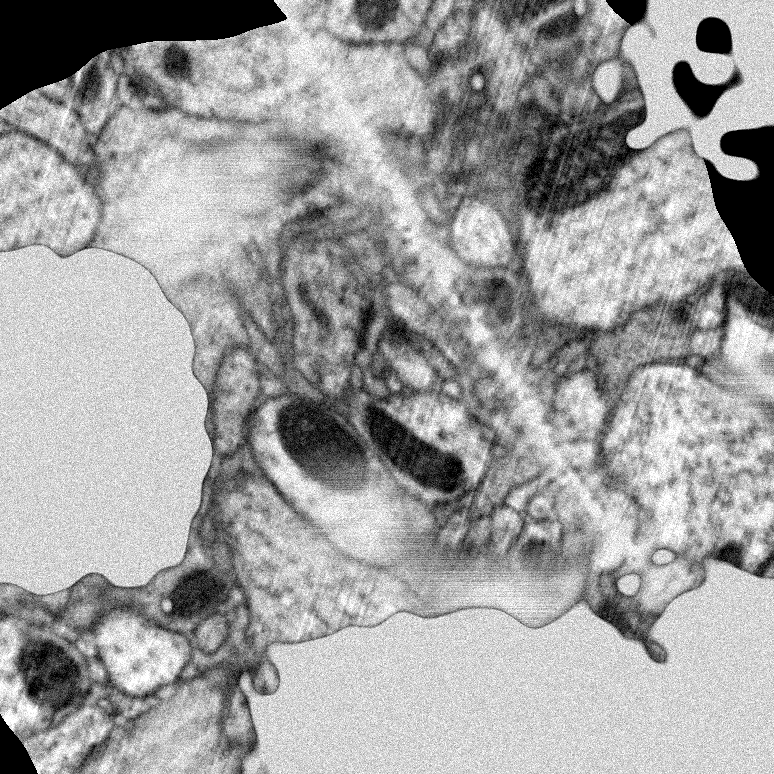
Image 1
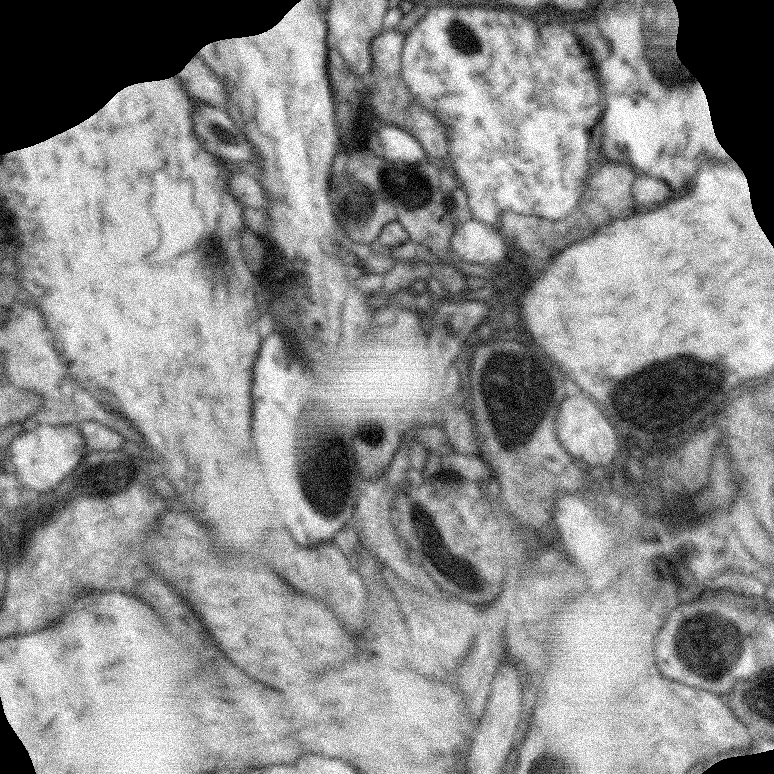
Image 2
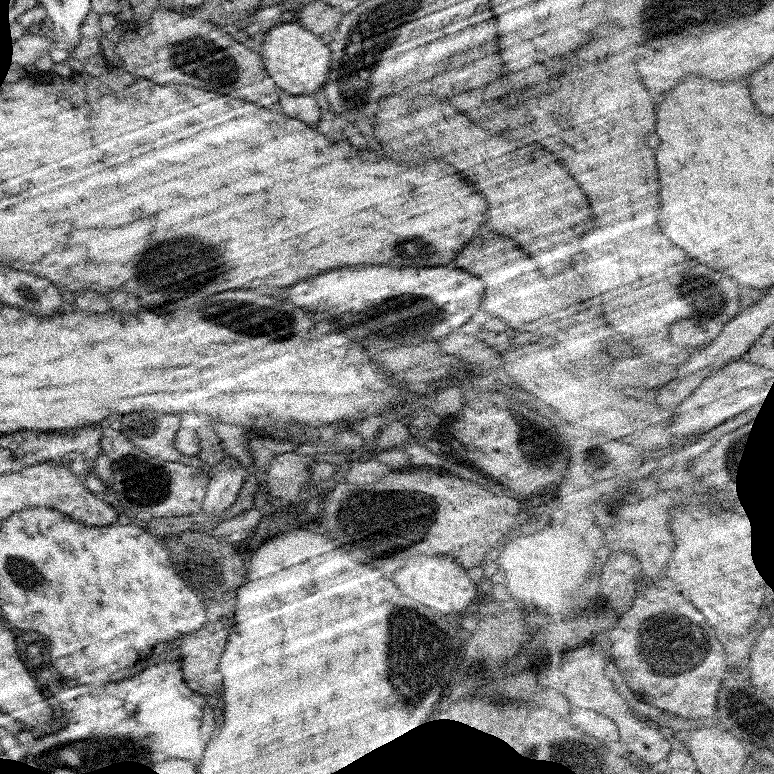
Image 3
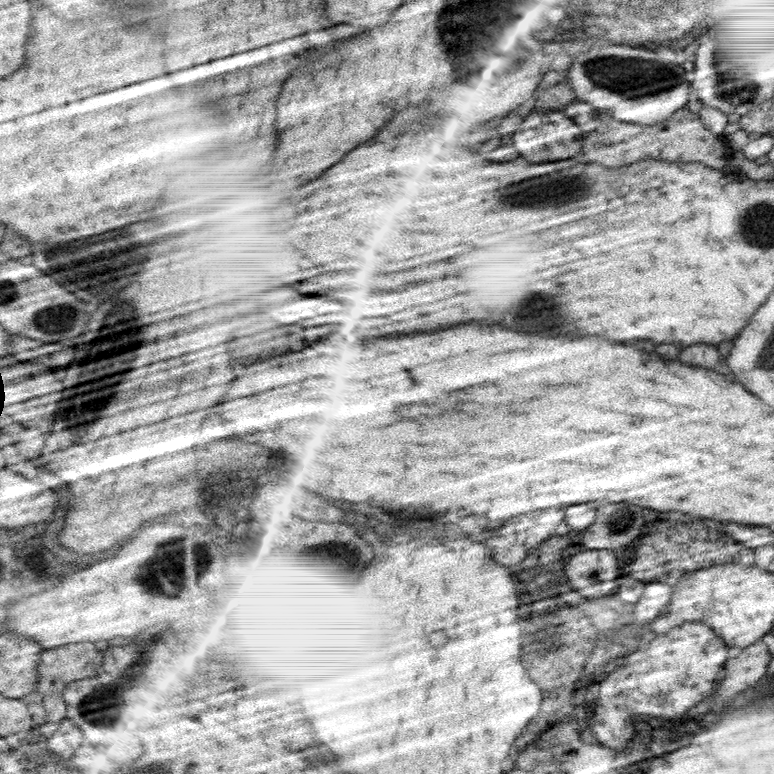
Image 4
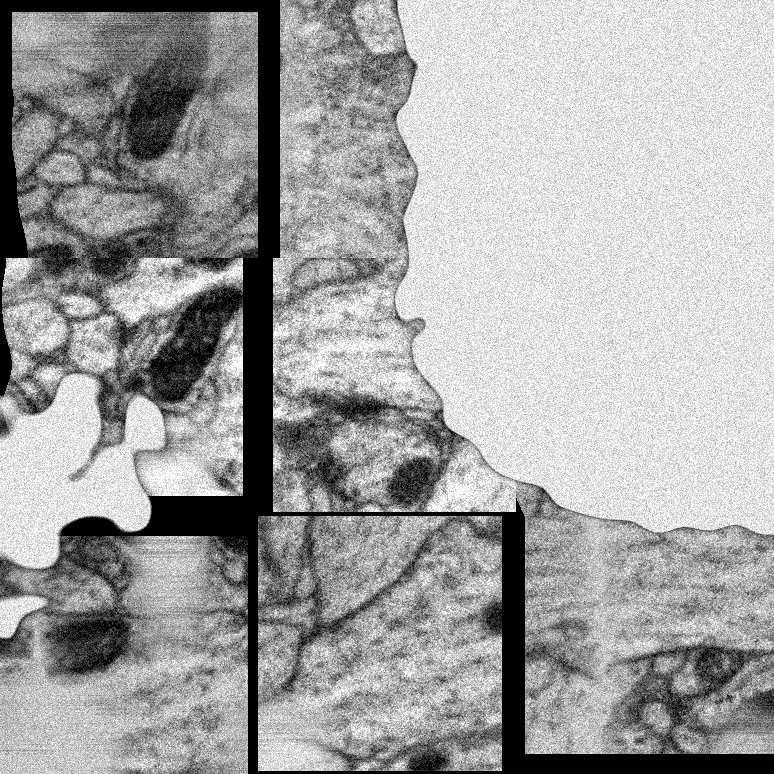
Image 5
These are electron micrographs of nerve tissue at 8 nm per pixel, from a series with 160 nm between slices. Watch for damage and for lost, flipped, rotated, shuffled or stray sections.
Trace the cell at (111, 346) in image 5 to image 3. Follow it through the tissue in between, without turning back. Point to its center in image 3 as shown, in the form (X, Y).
(773, 671)

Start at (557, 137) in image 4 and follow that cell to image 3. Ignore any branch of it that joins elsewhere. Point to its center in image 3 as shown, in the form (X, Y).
(297, 60)

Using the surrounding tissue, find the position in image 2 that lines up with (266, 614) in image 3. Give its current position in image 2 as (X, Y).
(575, 267)

